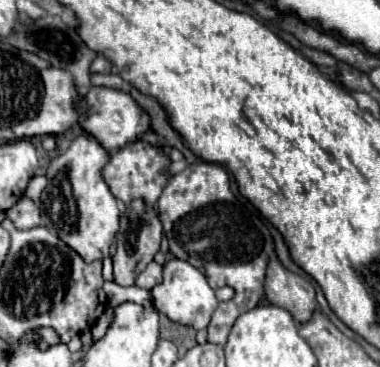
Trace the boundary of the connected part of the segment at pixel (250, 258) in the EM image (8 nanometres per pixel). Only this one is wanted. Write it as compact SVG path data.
M206 161L188 165L182 173L168 179L158 199L158 213L170 253L176 259L200 267L210 287L230 285L236 291L234 299L218 305L208 325L208 343L224 345L234 321L242 313L254 309L264 297L264 275L274 255L274 241L268 225L260 213L252 213L234 197L226 169Z

